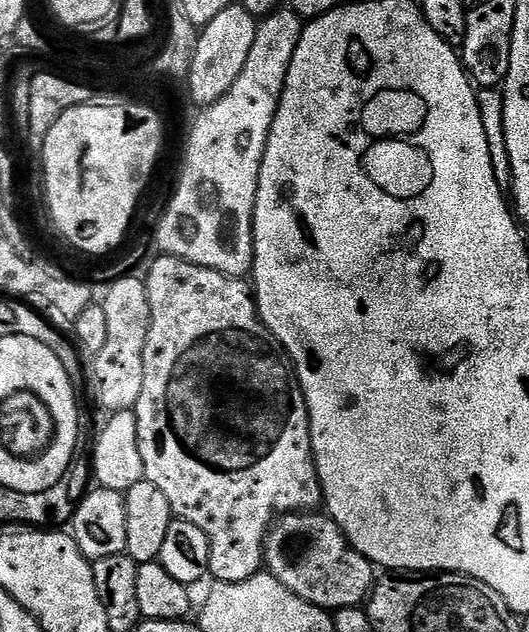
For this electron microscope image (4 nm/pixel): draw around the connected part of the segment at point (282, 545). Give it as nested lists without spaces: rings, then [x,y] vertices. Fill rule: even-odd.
[[[313,510],[281,515],[264,540],[264,568],[286,590],[319,608],[335,610],[363,605],[374,583],[374,565],[352,548],[331,516],[320,514]]]

